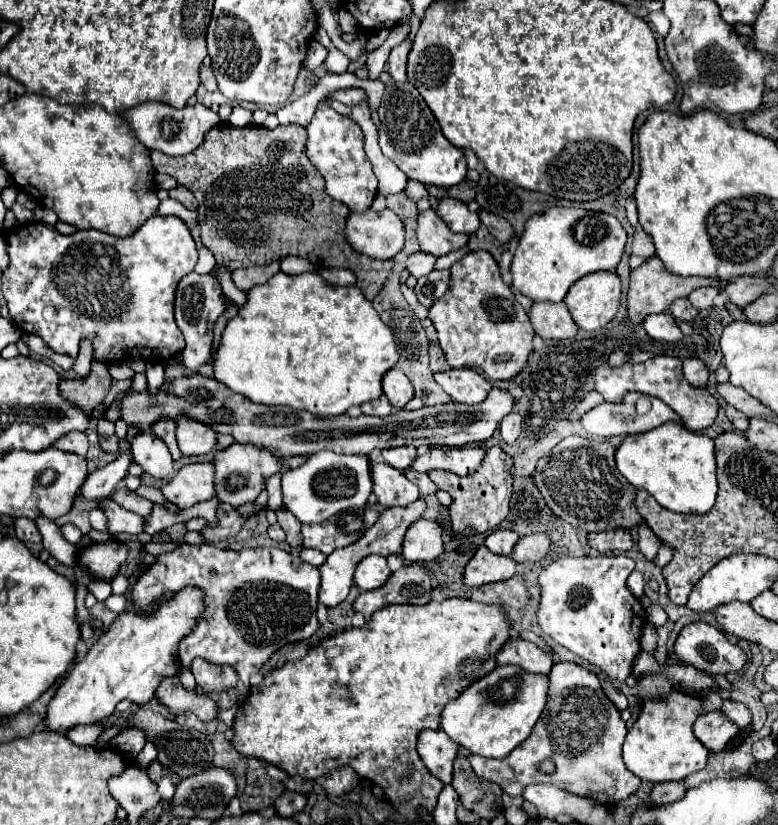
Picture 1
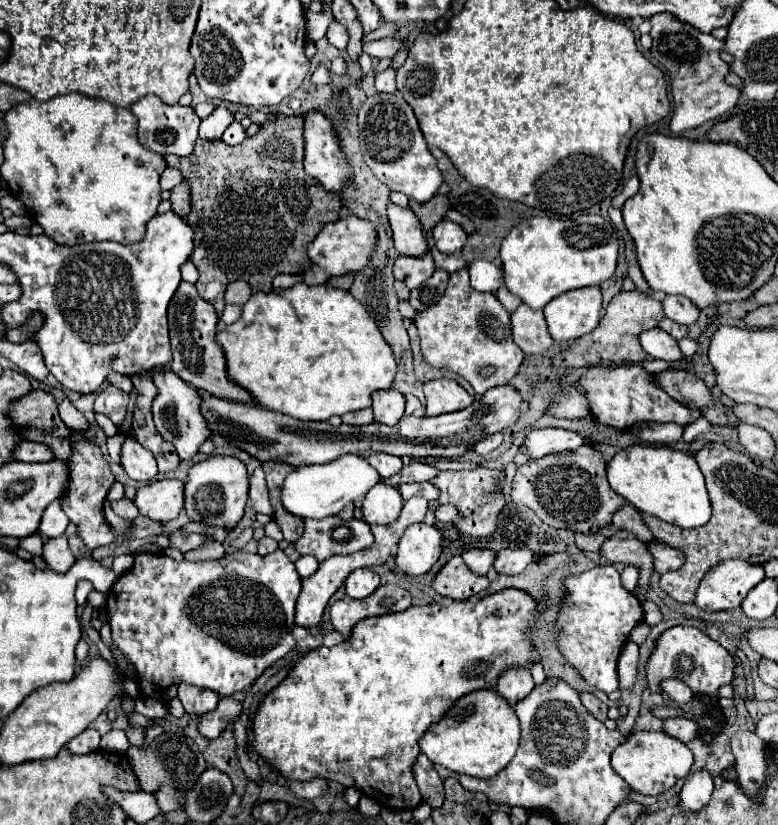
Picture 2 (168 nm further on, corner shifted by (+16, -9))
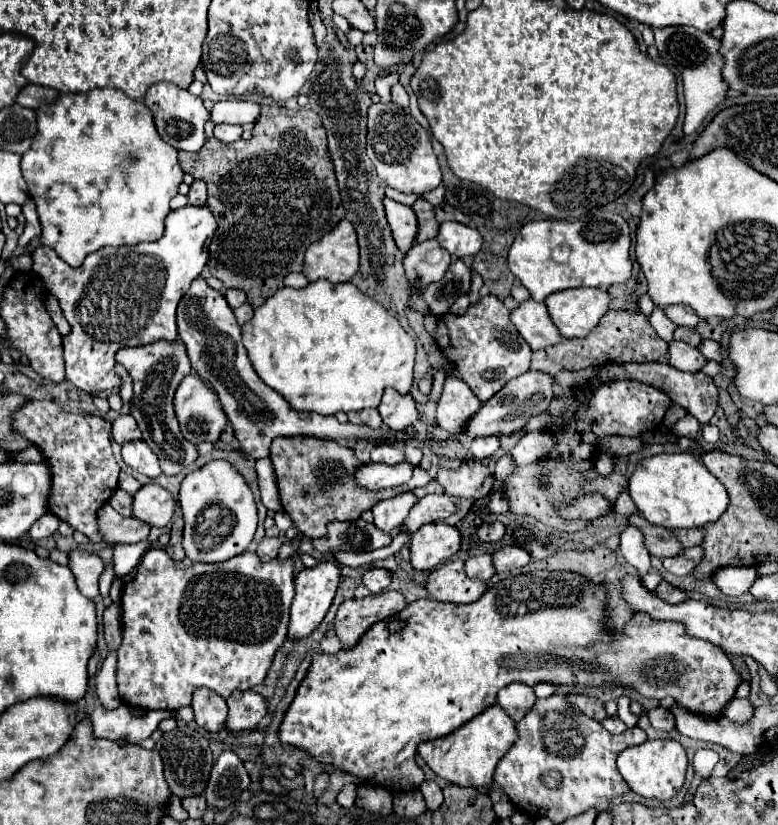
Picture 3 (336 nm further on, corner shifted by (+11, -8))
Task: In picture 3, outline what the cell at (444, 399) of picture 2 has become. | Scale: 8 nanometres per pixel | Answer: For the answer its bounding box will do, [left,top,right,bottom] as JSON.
[437,375,481,435]

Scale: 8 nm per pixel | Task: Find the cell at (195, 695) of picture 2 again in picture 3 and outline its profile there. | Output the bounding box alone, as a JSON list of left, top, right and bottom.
[191,689,227,731]

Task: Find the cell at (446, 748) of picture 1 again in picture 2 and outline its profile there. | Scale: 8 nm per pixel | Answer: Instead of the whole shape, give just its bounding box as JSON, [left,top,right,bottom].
[414,754,444,808]

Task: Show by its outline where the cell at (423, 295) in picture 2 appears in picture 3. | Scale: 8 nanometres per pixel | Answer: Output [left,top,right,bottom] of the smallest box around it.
[421,259,471,317]

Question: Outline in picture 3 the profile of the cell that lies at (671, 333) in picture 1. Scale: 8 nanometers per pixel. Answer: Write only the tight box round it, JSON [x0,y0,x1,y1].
[669,339,705,371]

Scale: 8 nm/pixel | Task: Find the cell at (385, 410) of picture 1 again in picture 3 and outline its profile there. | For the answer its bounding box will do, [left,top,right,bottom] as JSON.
[347,409,381,429]

